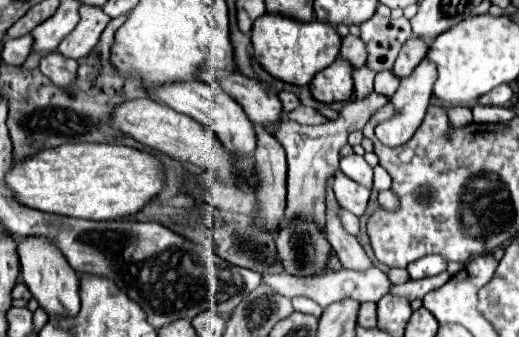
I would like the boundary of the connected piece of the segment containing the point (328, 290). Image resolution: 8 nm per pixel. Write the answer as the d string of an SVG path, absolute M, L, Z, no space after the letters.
M370 268L370 272L350 272L350 270L340 270L340 272L334 272L330 276L324 276L322 280L292 280L292 276L286 276L286 274L266 274L262 276L262 284L274 292L274 294L280 294L280 296L286 296L286 298L294 298L294 296L308 296L312 300L316 300L322 308L336 302L336 300L342 300L342 298L354 298L358 302L366 302L366 300L372 300L372 302L378 302L382 296L388 294L390 290L390 282L386 278L386 274L378 268Z

